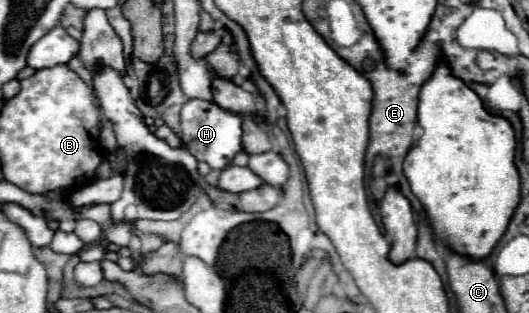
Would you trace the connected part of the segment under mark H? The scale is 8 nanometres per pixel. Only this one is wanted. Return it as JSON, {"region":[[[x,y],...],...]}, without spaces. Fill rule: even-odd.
{"region":[[[189,99],[181,109],[181,141],[199,163],[207,163],[211,169],[221,171],[229,167],[233,157],[241,151],[241,121],[243,117],[227,113],[215,103]]]}

